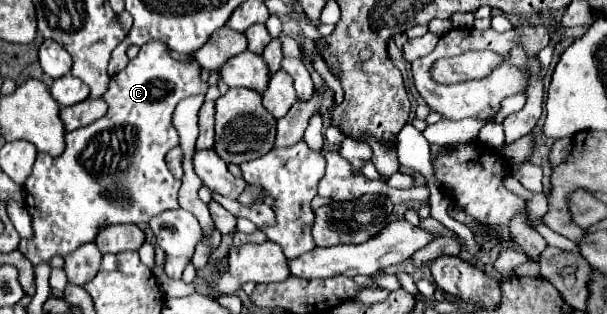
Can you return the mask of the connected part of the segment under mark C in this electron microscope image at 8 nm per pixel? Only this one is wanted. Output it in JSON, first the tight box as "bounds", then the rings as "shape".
{"bounds":[20,41,208,265],"shape":[[[150,41],[150,43],[142,45],[142,47],[140,47],[140,53],[138,53],[134,59],[130,59],[128,65],[126,65],[120,73],[116,73],[116,75],[110,79],[108,91],[106,91],[104,97],[102,97],[102,99],[108,103],[108,113],[106,113],[102,119],[98,119],[98,121],[94,121],[94,123],[90,123],[90,125],[86,125],[86,127],[80,127],[80,129],[76,129],[76,131],[72,131],[72,133],[66,133],[66,151],[64,151],[60,157],[52,159],[52,157],[46,155],[46,153],[38,153],[36,163],[34,163],[34,169],[32,169],[32,175],[30,175],[30,177],[26,179],[26,183],[24,183],[24,193],[26,193],[26,199],[24,199],[24,201],[26,201],[26,209],[28,209],[30,217],[32,217],[34,235],[32,235],[30,239],[20,239],[20,251],[22,251],[34,265],[50,263],[50,259],[52,259],[54,255],[66,257],[68,253],[76,251],[80,245],[90,243],[92,239],[96,239],[98,231],[104,229],[104,227],[108,227],[108,225],[114,225],[114,223],[134,223],[134,225],[138,225],[138,223],[148,223],[150,217],[154,217],[154,215],[158,215],[158,213],[162,213],[162,211],[166,211],[166,209],[178,209],[178,189],[180,189],[180,181],[168,171],[164,157],[166,157],[166,153],[168,153],[170,149],[174,149],[174,147],[178,145],[178,141],[180,141],[180,139],[178,139],[178,133],[176,133],[176,129],[174,129],[174,125],[172,125],[172,113],[174,113],[176,105],[178,105],[182,99],[190,97],[190,95],[206,95],[206,91],[208,91],[208,83],[200,79],[200,71],[202,71],[202,69],[200,69],[200,65],[196,65],[194,59],[190,59],[190,61],[176,61],[174,57],[170,57],[166,45],[160,43],[160,41]]]}

